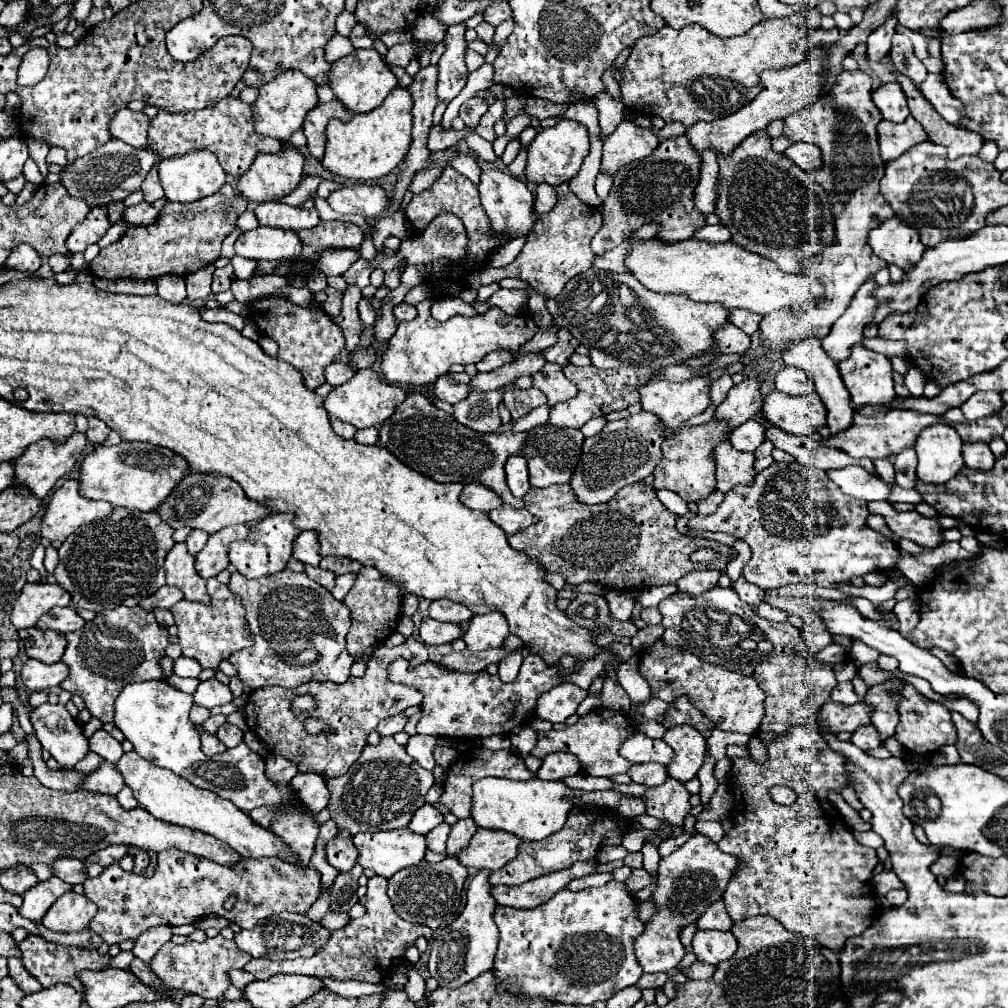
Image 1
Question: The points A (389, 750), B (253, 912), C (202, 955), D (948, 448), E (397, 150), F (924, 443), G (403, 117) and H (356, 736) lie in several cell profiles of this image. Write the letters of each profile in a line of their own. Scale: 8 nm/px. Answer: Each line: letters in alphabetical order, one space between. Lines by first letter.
A
B
C
D F
E G
H

